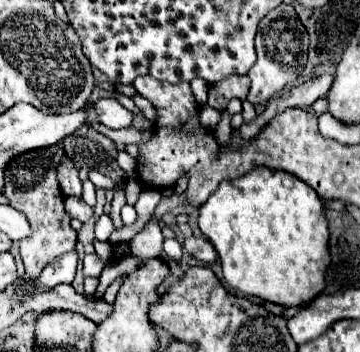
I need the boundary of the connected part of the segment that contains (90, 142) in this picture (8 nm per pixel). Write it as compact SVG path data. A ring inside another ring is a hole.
M83 125L81 129L77 129L77 133L71 133L71 137L65 137L65 141L61 141L65 153L73 159L73 161L81 161L89 167L97 167L103 175L111 177L115 181L115 197L113 197L113 209L111 209L111 219L115 229L123 227L123 221L119 217L121 207L127 203L125 199L125 183L129 179L129 175L117 165L117 161L113 159L113 153L117 157L117 149L115 143L97 133L95 129Z

